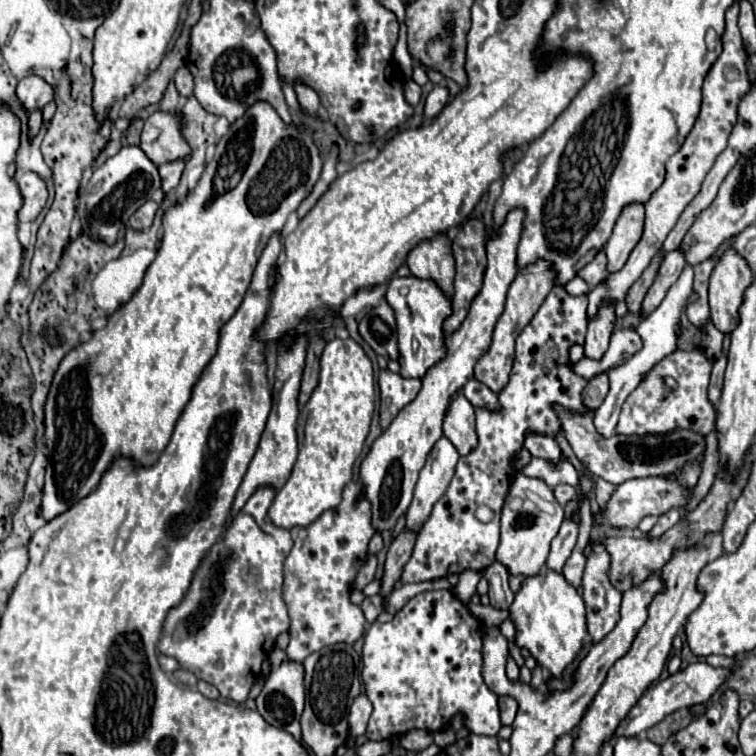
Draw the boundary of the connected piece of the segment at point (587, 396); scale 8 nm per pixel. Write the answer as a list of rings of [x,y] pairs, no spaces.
[[[597,373],[593,379],[589,379],[587,387],[581,393],[583,395],[583,405],[587,409],[597,409],[603,403],[607,391],[609,391],[609,377],[607,377],[607,373]]]

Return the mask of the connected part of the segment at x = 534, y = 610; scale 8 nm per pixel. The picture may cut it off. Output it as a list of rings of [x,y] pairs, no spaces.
[[[551,569],[521,581],[521,589],[515,593],[515,601],[509,607],[509,619],[515,623],[515,645],[529,649],[555,677],[561,677],[565,665],[575,659],[581,649],[581,639],[587,635],[583,599],[577,589],[565,581],[563,573]]]

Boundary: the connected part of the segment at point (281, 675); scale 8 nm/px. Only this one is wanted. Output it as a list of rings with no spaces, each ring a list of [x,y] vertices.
[[[283,661],[277,669],[271,671],[271,675],[265,679],[265,685],[259,693],[257,701],[257,711],[267,723],[273,723],[275,727],[281,727],[289,731],[297,741],[301,741],[301,727],[299,719],[303,713],[303,703],[305,703],[305,687],[303,687],[303,665],[297,661]]]

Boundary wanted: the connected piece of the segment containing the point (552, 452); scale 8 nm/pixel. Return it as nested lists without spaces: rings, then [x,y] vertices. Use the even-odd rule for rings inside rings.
[[[533,431],[527,433],[523,447],[533,457],[543,457],[543,459],[551,459],[551,461],[557,461],[561,457],[561,449],[555,443],[555,439],[549,435],[543,435],[543,433],[533,433]]]

